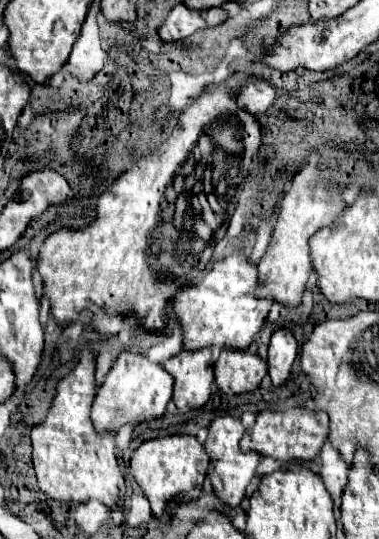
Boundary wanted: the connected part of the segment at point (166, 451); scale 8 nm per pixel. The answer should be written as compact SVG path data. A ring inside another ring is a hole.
M164 435L164 437L142 441L130 461L132 475L142 487L144 495L150 499L152 513L160 521L168 521L168 515L166 515L168 501L196 499L200 495L208 465L210 465L210 457L204 445L194 435Z

